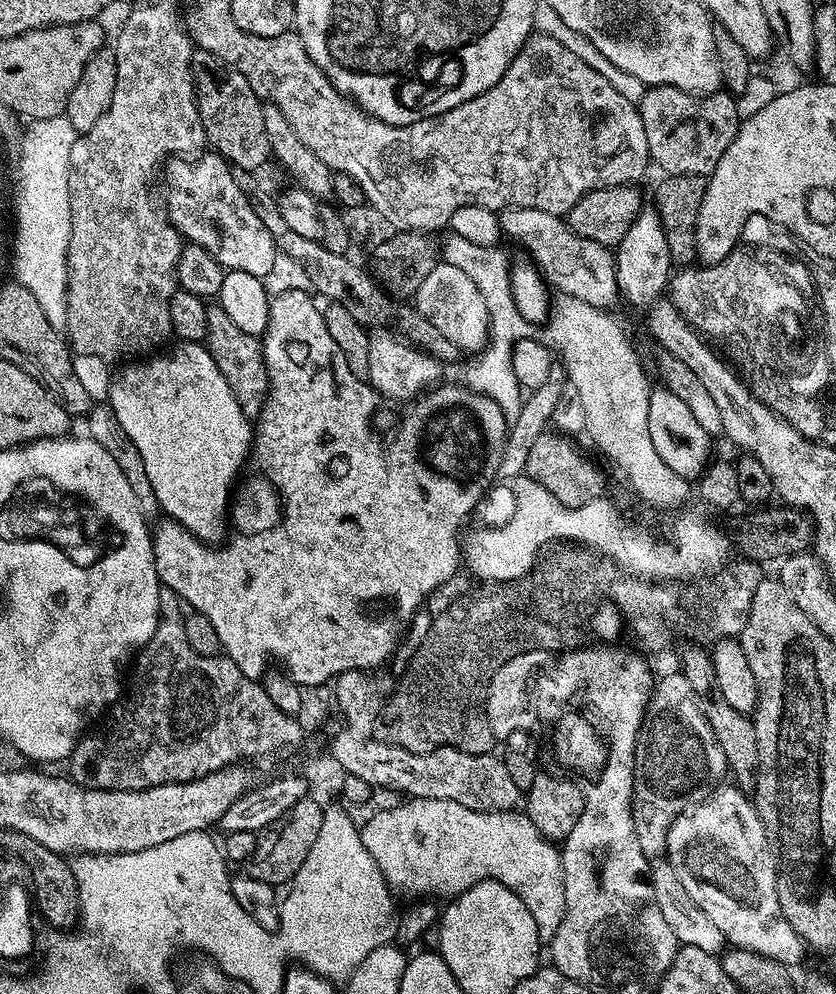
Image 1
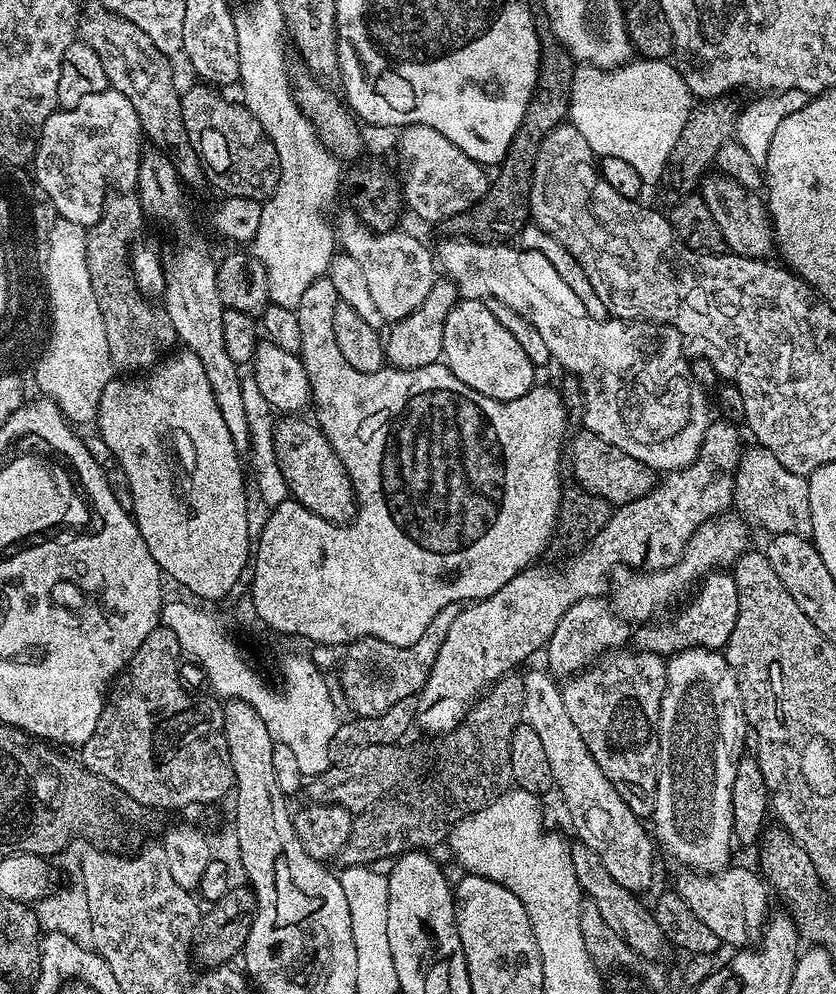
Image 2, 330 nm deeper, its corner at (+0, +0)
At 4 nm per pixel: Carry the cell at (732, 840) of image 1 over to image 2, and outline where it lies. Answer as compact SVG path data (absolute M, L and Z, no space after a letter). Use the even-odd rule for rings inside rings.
M685 648L683 652L669 655L666 660L666 686L664 693L660 699L660 718L656 721L656 735L660 742L660 766L657 768L658 786L656 787L656 809L650 817L651 823L656 823L656 832L654 828L654 836L660 844L680 863L685 869L699 872L701 874L711 874L713 872L722 872L729 867L732 856L732 848L734 849L734 841L732 838L732 815L730 814L730 786L734 786L734 770L738 766L740 757L745 755L744 739L749 739L750 729L748 721L744 719L744 707L742 706L742 698L738 690L738 682L736 675L728 660L724 657L723 651L713 650L711 648Z

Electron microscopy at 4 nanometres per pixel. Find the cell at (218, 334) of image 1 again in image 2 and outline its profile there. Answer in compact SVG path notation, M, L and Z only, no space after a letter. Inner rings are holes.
M284 414L274 426L274 454L278 458L282 478L286 478L291 499L318 514L318 518L343 526L356 514L356 495L348 471L319 427L311 419L304 418L300 414Z

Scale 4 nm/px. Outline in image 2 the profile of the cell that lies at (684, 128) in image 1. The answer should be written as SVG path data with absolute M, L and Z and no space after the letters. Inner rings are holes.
M705 175L701 179L698 194L706 202L706 206L710 206L710 214L714 214L718 230L722 230L725 249L733 256L745 256L751 260L771 257L771 252L774 252L774 237L767 203L761 197L759 200L755 191L743 188L733 176L712 175Z

